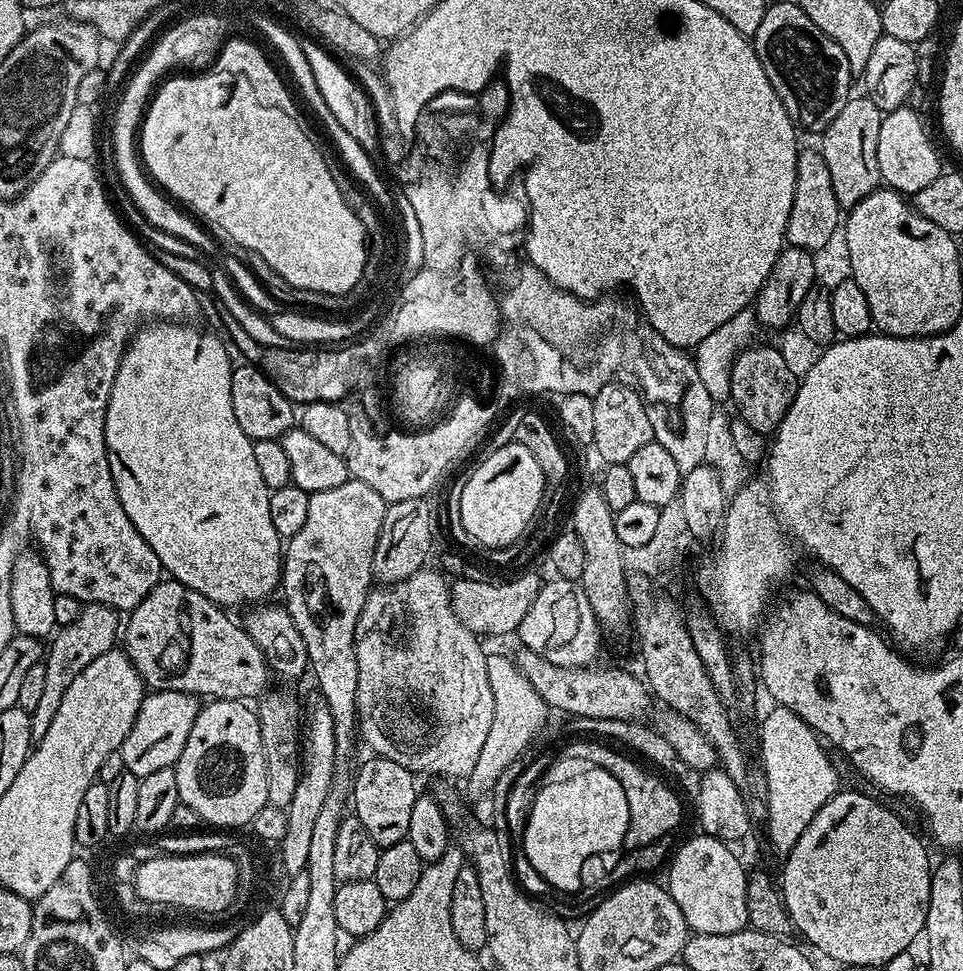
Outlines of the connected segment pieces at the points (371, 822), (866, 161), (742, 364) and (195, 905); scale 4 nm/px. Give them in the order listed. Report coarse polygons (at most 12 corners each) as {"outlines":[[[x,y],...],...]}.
{"outlines":[[[373,755],[350,804],[378,847],[402,842],[418,795],[413,769]],[[853,95],[819,137],[844,210],[882,184],[885,113]],[[749,346],[730,374],[730,400],[771,437],[798,376],[776,348]],[[156,854],[134,889],[152,906],[233,907],[228,854]]]}

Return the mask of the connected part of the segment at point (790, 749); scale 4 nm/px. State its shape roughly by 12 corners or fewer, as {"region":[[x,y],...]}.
{"region":[[789,708],[758,725],[780,854],[836,795],[821,737]]}

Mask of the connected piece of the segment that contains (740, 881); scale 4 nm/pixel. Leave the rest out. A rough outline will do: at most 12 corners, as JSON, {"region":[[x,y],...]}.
{"region":[[725,841],[675,849],[666,889],[693,933],[749,927],[749,873]]}

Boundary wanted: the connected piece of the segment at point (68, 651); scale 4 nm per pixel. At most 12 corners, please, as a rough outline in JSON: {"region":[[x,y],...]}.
{"region":[[84,604],[46,648],[46,683],[30,713],[46,734],[66,689],[117,643],[122,620]]}

